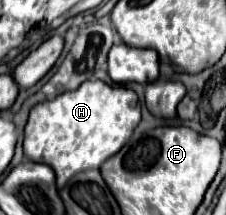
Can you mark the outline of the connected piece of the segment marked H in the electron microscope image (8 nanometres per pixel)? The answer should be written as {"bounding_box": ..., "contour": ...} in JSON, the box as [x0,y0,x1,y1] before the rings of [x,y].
{"bounding_box":[23,81,141,189],"contour":[[[87,81],[79,89],[63,93],[51,101],[43,101],[35,105],[29,113],[29,121],[25,127],[25,139],[23,139],[23,151],[25,157],[29,157],[35,163],[43,163],[53,167],[57,177],[57,187],[61,189],[75,173],[85,169],[97,169],[105,159],[115,155],[131,137],[133,129],[141,121],[141,105],[135,91],[125,87],[111,87],[103,81]]]}

